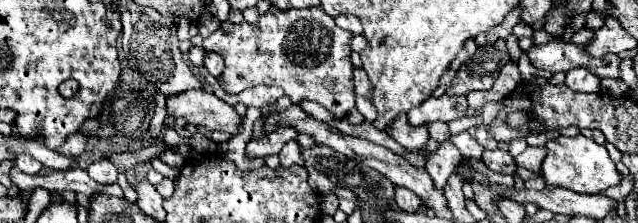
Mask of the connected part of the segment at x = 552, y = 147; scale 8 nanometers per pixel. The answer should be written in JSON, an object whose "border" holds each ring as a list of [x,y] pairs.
{"border":[[[585,135],[577,137],[559,137],[557,141],[547,143],[547,157],[543,161],[543,179],[547,185],[565,187],[575,193],[601,193],[609,187],[621,183],[621,173],[611,161],[605,145],[597,145]]]}

